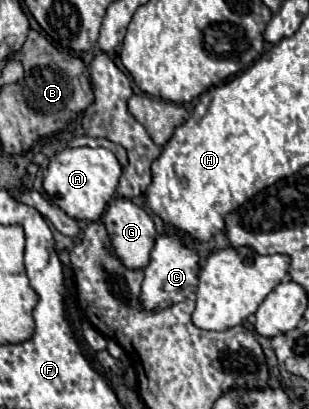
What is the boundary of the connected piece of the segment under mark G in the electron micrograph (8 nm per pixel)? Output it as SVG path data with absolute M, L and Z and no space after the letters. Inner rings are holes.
M115 196L107 206L107 212L103 216L103 224L105 224L107 232L109 232L115 256L121 258L121 262L127 268L145 268L145 264L149 264L149 252L153 248L157 230L155 230L153 218L141 206L137 206L129 198Z

